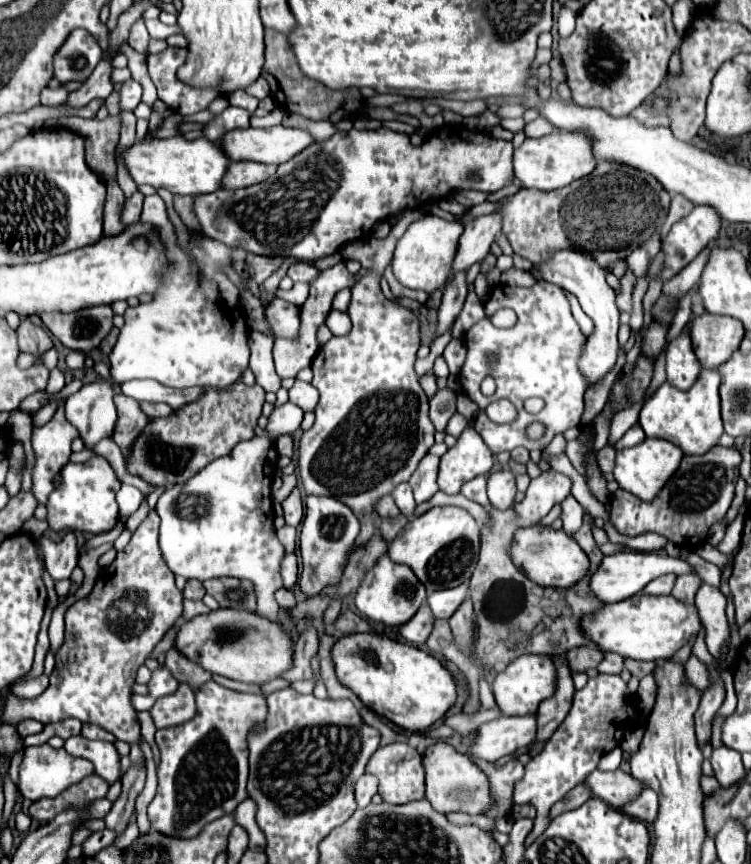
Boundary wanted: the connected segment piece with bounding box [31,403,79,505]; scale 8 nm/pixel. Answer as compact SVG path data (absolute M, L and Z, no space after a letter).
M63 403L57 405L57 411L47 425L33 429L31 443L37 457L33 467L33 493L38 503L47 503L47 497L53 491L53 475L69 461L75 437L79 437L79 431L63 417Z

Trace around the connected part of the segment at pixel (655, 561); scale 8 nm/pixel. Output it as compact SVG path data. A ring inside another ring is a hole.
M621 551L621 553L607 555L601 559L597 571L589 579L589 585L591 585L591 591L595 593L595 597L599 597L599 601L617 603L617 601L623 601L627 597L633 597L635 593L641 593L651 579L657 579L665 573L683 575L683 573L695 573L695 571L687 561L681 561L675 557L641 553L641 551Z

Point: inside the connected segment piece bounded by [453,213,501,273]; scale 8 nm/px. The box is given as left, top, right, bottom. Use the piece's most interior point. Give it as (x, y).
(480, 232)

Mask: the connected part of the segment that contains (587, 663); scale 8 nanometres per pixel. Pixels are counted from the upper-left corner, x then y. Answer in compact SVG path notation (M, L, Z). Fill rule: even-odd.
M589 645L589 647L575 647L571 651L567 651L567 661L571 671L587 671L587 669L595 669L601 661L603 661L603 653Z

